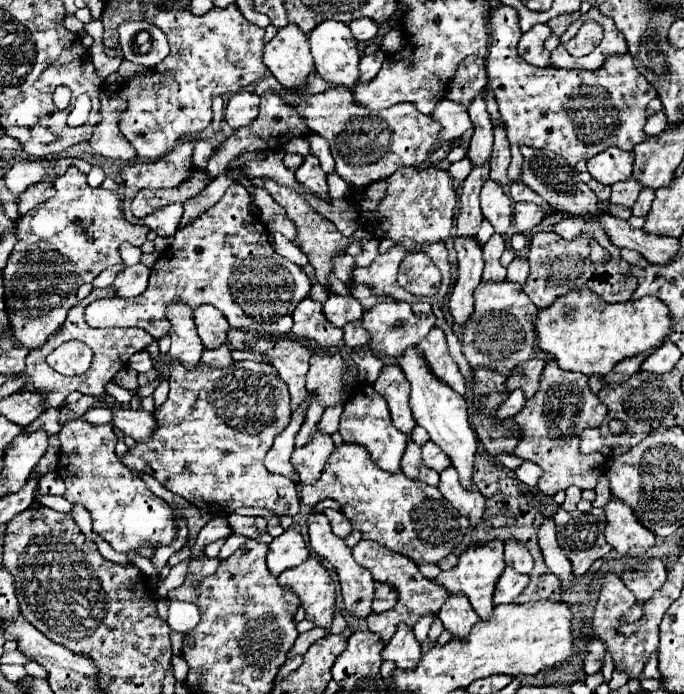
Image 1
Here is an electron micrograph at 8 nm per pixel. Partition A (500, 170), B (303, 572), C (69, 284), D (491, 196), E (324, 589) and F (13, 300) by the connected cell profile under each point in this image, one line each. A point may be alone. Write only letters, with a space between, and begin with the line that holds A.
A
B E
C F
D

